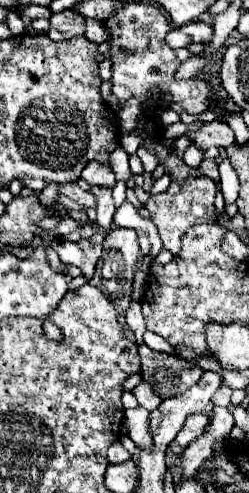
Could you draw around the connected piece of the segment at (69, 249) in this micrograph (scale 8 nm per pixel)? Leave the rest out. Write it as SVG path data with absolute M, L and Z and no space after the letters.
M94 224L94 236L90 240L70 242L65 239L54 239L51 241L50 246L58 252L62 262L78 266L84 272L86 278L92 278L96 262L102 254L104 238L106 238L106 232L96 230L96 224Z

